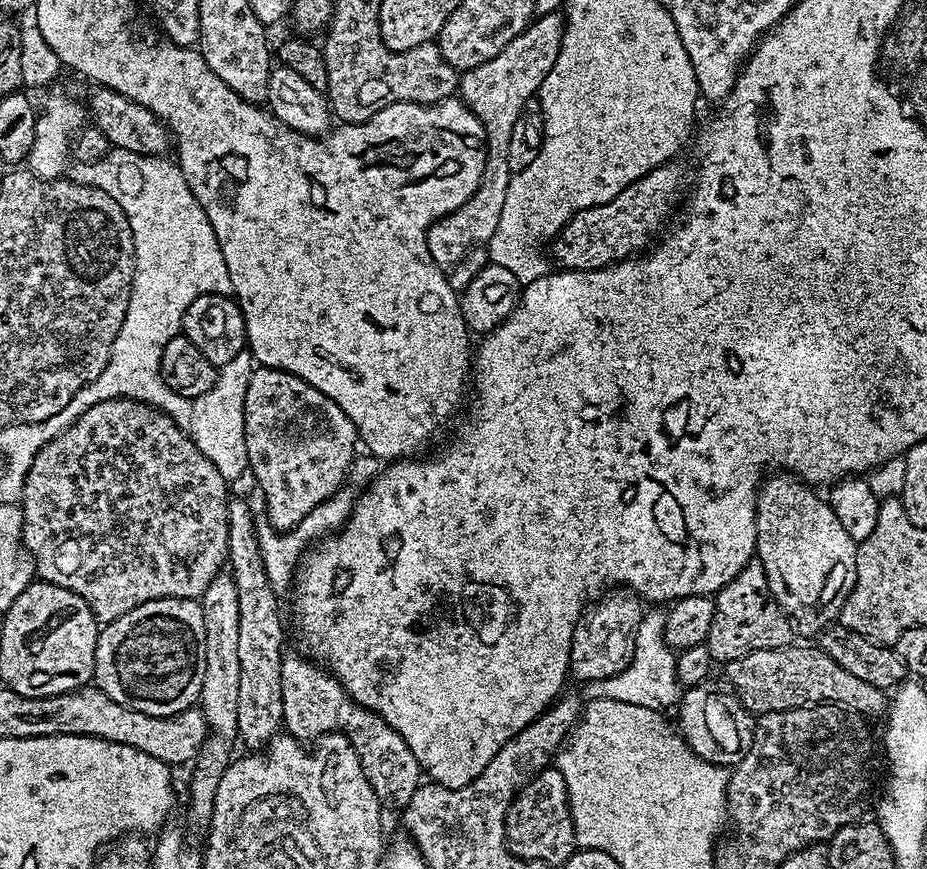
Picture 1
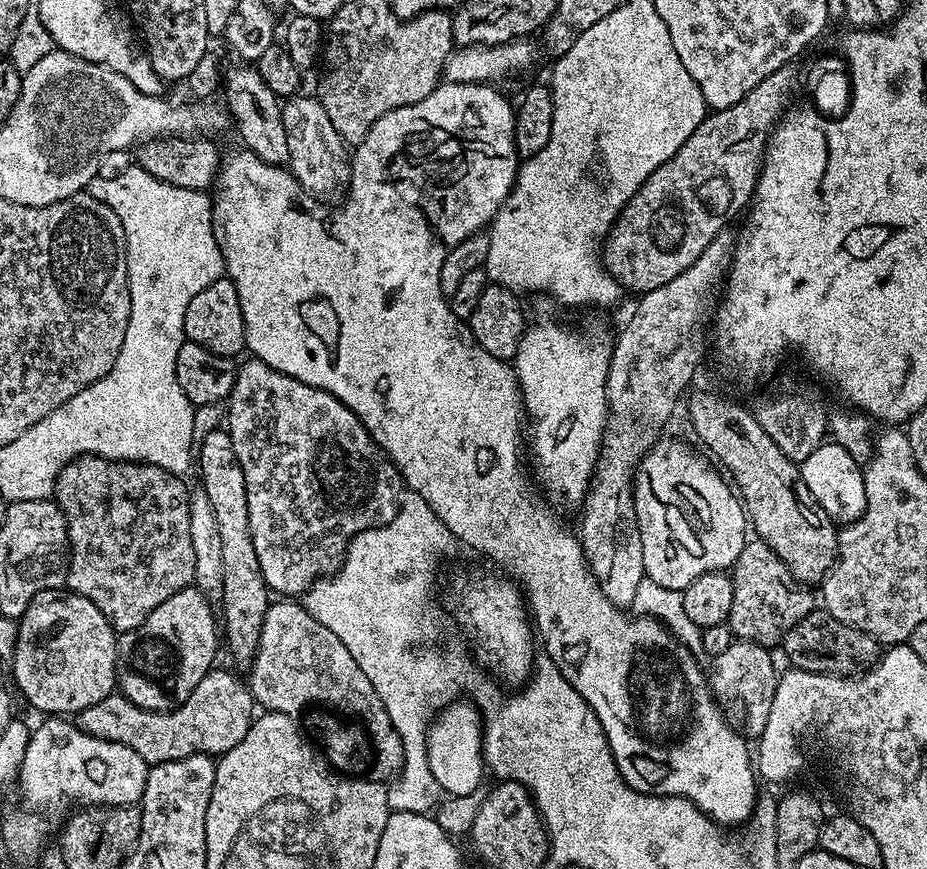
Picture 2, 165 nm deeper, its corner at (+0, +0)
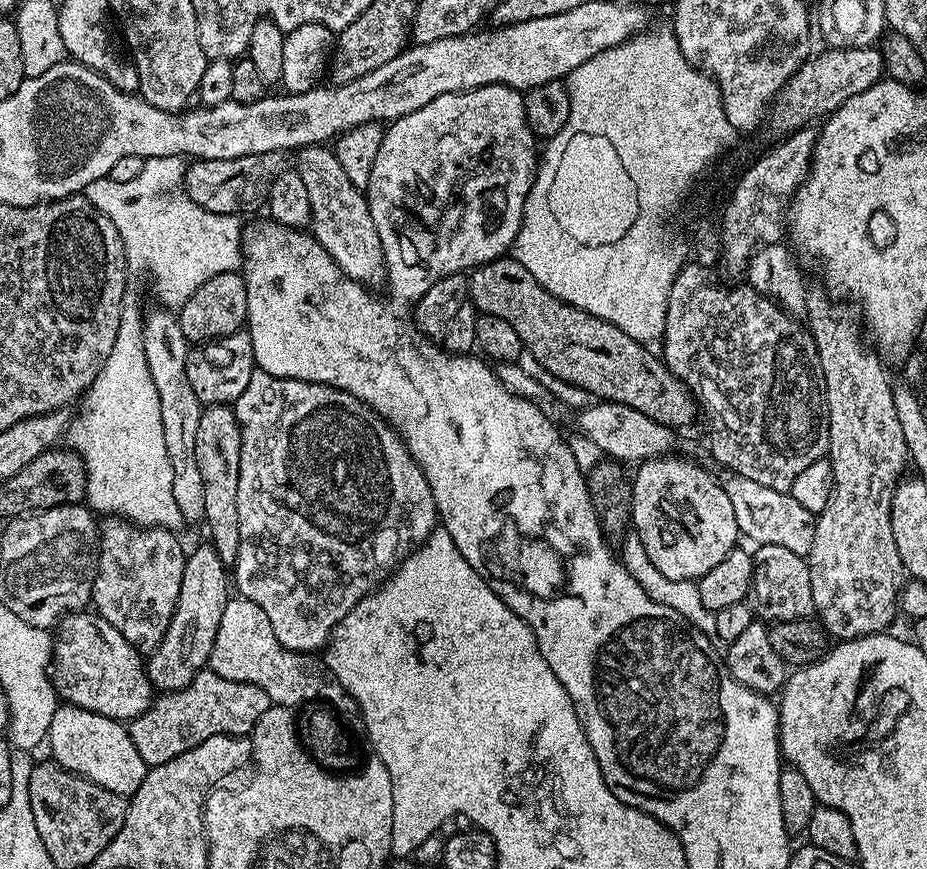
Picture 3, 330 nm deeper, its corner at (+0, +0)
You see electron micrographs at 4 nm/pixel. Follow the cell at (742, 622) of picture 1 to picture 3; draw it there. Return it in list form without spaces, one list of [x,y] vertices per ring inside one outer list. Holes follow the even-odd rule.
[[[759,545],[754,552],[750,603],[755,615],[764,622],[809,619],[815,613],[816,607],[814,590],[810,590],[807,559],[786,550],[783,546]]]

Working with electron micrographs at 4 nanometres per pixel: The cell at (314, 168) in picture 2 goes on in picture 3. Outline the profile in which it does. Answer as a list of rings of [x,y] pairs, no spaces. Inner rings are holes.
[[[305,146],[299,149],[297,156],[300,157],[294,168],[300,173],[302,183],[306,186],[306,194],[310,198],[311,235],[315,236],[326,254],[334,258],[336,265],[351,280],[369,290],[376,290],[379,284],[381,287],[387,281],[388,267],[384,261],[378,226],[374,226],[374,218],[370,214],[367,195],[354,186],[350,178],[346,178],[346,170],[342,170],[342,162],[338,162],[331,147]]]

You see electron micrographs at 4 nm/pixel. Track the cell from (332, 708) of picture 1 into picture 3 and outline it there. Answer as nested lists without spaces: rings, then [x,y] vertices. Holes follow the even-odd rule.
[[[243,598],[229,599],[226,610],[222,610],[222,620],[218,622],[218,632],[214,634],[207,667],[222,678],[246,682],[266,690],[276,706],[307,705],[320,698],[318,696],[330,685],[321,657],[283,648],[278,638],[274,638],[274,630],[266,614],[262,614],[262,606],[254,606],[254,602]]]

